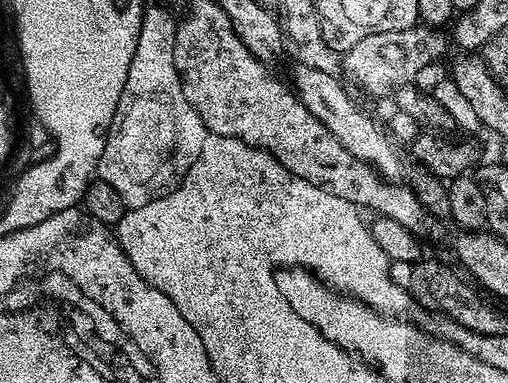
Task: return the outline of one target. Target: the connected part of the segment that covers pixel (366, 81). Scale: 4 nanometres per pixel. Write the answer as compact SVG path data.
M417 24L398 32L374 32L360 38L354 48L343 51L344 70L368 94L380 98L407 82L412 82L435 58L440 58L450 46L450 38L440 28Z

